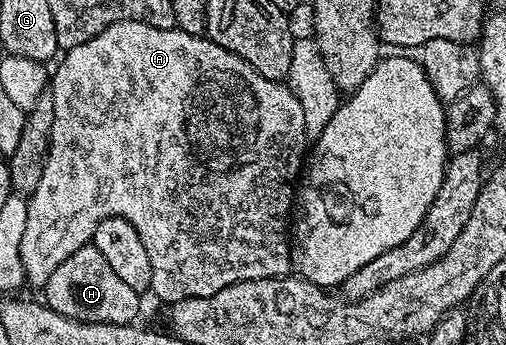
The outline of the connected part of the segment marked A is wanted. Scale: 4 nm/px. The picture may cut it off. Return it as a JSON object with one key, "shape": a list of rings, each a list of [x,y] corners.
{"shape":[[[142,20],[115,22],[96,34],[96,38],[88,38],[88,42],[80,46],[65,49],[57,64],[58,69],[53,69],[48,85],[52,98],[50,149],[44,162],[40,186],[36,186],[36,190],[28,196],[28,222],[24,222],[24,238],[20,242],[20,258],[24,262],[26,284],[29,287],[45,289],[48,278],[52,278],[52,270],[56,270],[64,258],[76,254],[76,250],[91,243],[96,226],[100,226],[100,222],[109,216],[123,216],[132,222],[132,226],[136,226],[136,234],[140,234],[148,249],[148,259],[152,262],[155,283],[153,295],[166,300],[167,305],[188,298],[211,296],[241,280],[291,275],[288,221],[292,216],[296,185],[308,152],[304,110],[300,110],[300,102],[291,88],[285,83],[264,78],[264,74],[256,74],[256,70],[252,70],[244,58],[224,50],[224,46],[205,35],[193,36],[177,26],[160,30],[156,26],[148,26]]]}

